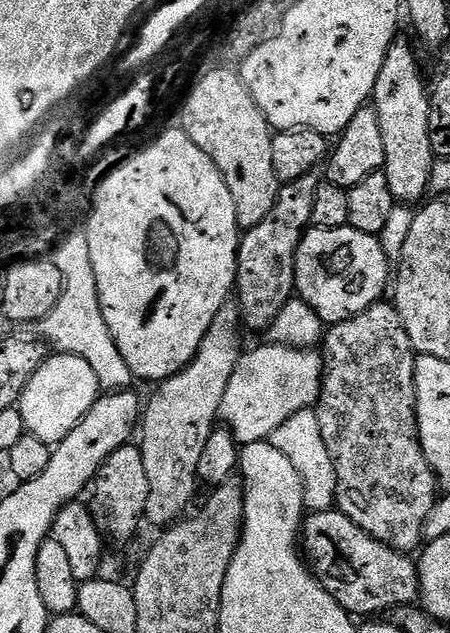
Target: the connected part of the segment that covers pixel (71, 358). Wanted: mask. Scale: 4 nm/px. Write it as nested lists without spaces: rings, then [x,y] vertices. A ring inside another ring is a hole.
[[[54,353],[46,357],[39,370],[32,375],[30,382],[18,400],[17,407],[23,415],[26,431],[44,444],[56,446],[89,413],[101,395],[95,370],[78,355]]]

